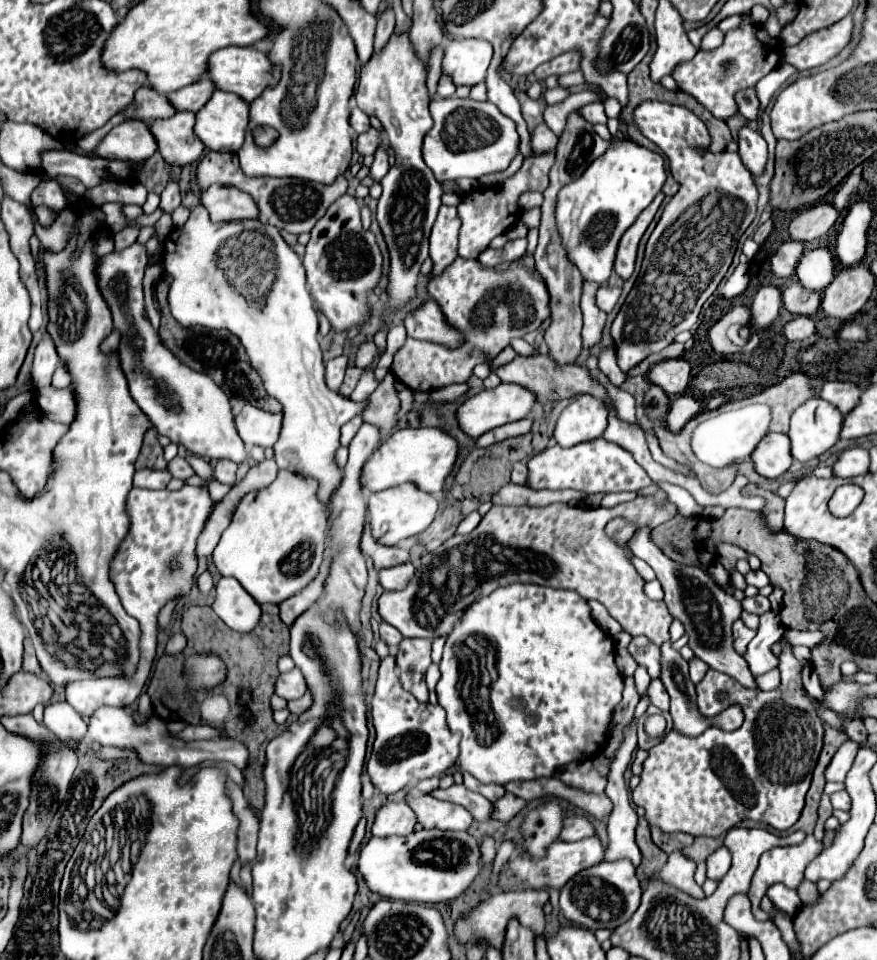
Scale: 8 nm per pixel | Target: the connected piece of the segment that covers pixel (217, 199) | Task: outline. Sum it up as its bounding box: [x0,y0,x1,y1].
[202,185,258,221]

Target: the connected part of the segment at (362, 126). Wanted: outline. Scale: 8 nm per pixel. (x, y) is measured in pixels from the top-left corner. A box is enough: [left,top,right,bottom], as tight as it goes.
[350,107,370,133]

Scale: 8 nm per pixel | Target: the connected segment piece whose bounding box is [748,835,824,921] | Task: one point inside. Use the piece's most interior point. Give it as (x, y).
(786, 865)

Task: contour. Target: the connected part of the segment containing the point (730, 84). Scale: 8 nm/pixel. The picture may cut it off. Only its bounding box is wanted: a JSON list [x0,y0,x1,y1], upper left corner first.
[672,15,781,119]

